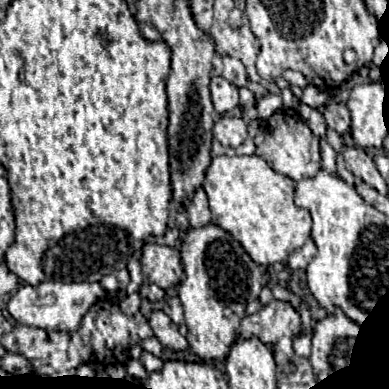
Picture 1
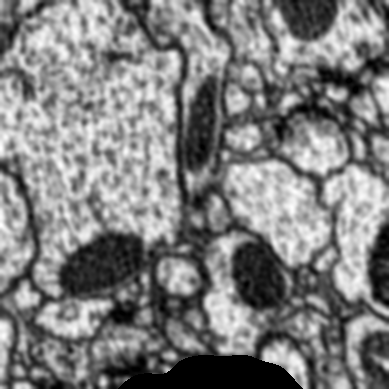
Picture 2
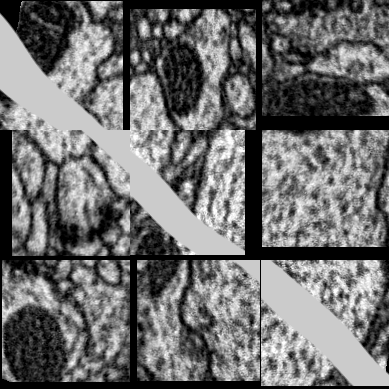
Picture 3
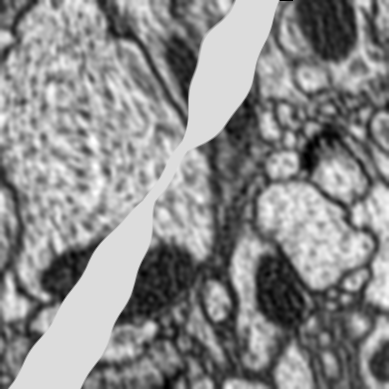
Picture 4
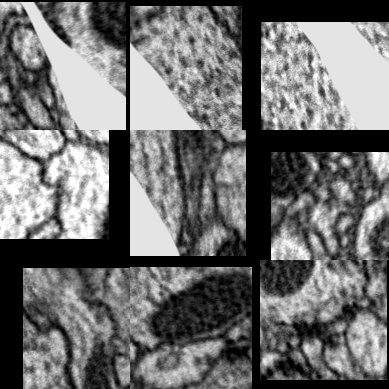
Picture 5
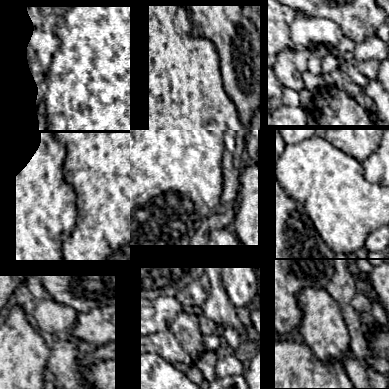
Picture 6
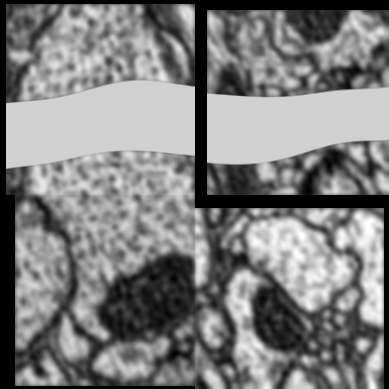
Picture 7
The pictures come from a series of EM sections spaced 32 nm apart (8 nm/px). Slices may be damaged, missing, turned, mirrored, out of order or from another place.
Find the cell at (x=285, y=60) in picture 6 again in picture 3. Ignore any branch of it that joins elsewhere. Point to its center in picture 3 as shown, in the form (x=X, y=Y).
(x=107, y=267)

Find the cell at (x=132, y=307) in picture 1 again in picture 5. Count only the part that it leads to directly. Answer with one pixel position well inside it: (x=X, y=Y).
(x=3, y=95)

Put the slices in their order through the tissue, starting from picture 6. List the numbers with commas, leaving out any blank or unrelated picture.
6, 4, 7, 3, 5, 2, 1

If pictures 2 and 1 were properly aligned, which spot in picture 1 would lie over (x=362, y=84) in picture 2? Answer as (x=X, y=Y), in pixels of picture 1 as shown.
(x=341, y=91)

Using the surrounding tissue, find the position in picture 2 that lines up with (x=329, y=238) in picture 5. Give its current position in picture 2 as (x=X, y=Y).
(x=318, y=347)

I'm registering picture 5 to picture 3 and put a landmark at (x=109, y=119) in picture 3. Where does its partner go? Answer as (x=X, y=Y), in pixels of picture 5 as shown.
(x=33, y=185)

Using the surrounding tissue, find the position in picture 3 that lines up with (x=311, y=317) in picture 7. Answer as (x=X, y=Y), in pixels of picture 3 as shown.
(x=154, y=70)

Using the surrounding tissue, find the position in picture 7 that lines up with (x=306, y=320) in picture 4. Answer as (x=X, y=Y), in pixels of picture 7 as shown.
(x=307, y=341)

